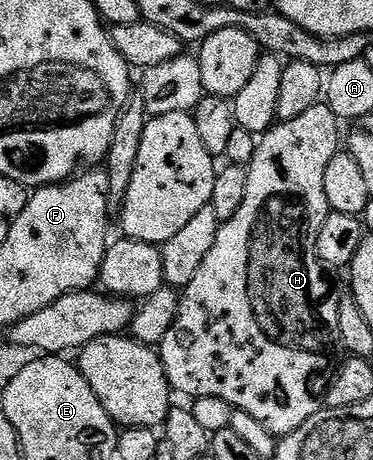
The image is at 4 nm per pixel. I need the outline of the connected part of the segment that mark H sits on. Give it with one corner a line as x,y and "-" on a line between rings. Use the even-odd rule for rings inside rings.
319,104
308,108
308,112
296,116
296,120
278,122
270,127
265,134
258,138
258,147
252,156
246,175
248,188
244,191
244,204
236,211
232,220
221,223
216,232
216,244
212,244
204,264
192,276
187,286
180,290
180,308
172,328
168,328
168,336
160,344
160,353
166,378
170,382
171,391
187,394
190,400
204,396
216,396
216,400
224,400
235,410
248,412
255,420
260,420
268,432
276,436
285,436
296,432
312,416
316,416
322,409
326,400
326,393
330,381
334,379
336,361
334,353
340,350
340,312
338,311
339,291
334,291
332,283
326,279
327,267
322,265
320,256
316,252
316,236
323,226
324,220
332,213
328,204
328,196
324,196
324,168
328,168
328,160
339,153
340,138
338,142
338,126
340,119
334,115
332,108

